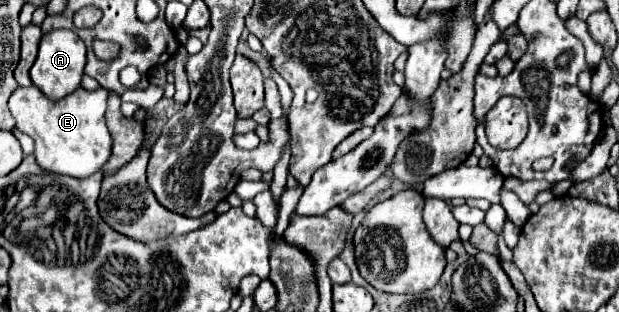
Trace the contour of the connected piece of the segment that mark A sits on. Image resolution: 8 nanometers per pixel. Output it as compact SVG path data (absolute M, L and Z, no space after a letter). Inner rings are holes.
M54 30L42 36L40 40L40 50L38 50L38 58L30 70L30 78L32 82L52 100L64 98L66 94L74 92L76 88L80 88L80 78L84 74L84 66L86 66L86 46L80 40L80 36L74 30Z

